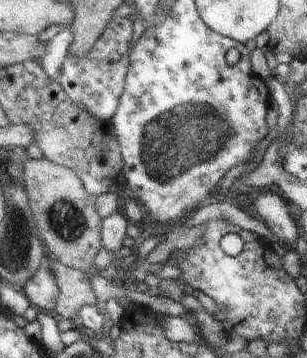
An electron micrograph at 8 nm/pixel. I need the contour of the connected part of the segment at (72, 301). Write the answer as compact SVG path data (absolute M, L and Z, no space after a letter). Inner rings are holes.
M52 258L49 268L59 286L55 310L65 318L68 326L72 326L77 323L81 306L96 304L98 292L93 290L84 271L69 268Z

